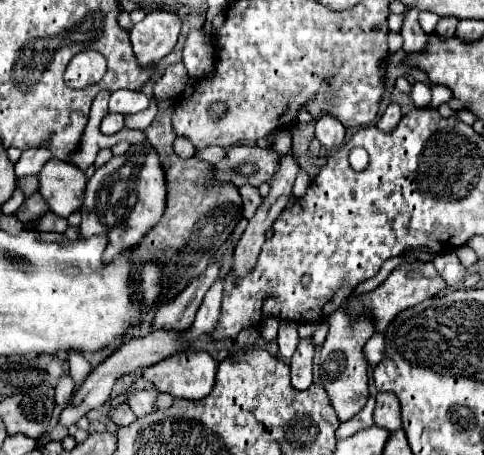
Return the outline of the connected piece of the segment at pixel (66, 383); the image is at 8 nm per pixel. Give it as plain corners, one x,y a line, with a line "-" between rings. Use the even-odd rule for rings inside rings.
71,375
61,377
61,381
55,387
55,399
57,399
57,403
67,403
69,397
71,397
71,393
73,393
73,389
75,389
73,377

